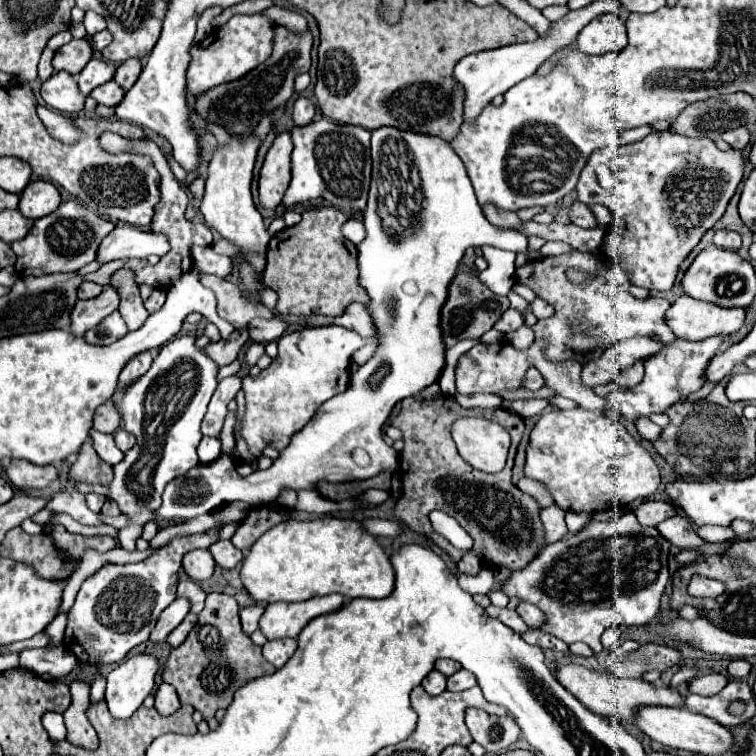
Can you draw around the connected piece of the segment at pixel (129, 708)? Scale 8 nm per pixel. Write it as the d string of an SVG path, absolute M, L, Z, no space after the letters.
M140 653L140 655L132 655L132 657L120 661L116 667L112 667L108 671L108 675L106 675L108 685L106 685L106 697L104 699L108 703L112 717L128 719L142 705L142 701L154 689L154 677L156 677L158 669L160 669L158 659L152 653Z

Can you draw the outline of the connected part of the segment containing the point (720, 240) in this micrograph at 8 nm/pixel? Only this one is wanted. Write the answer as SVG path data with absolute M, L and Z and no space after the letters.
M716 231L714 233L714 245L722 247L722 249L730 249L730 251L738 251L742 245L742 239L738 233L734 231Z

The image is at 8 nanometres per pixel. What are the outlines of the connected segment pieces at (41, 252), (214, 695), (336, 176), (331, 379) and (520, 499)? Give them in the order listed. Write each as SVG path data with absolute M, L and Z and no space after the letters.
M76 201L62 203L54 213L38 219L26 239L14 241L12 251L16 253L18 275L46 275L46 273L68 273L78 271L96 259L102 239L116 227L116 223L94 215L90 209Z
M208 593L206 607L202 609L198 623L186 641L170 653L166 663L164 681L174 685L180 701L200 711L204 719L214 717L218 709L226 709L242 685L276 671L276 667L262 657L262 647L256 647L242 631L238 613L240 607L234 597L224 593Z
M314 121L292 129L292 183L282 205L290 207L314 199L324 199L342 211L364 211L370 185L370 131L336 121Z
M338 325L310 327L282 335L278 339L276 359L272 359L258 377L244 377L242 391L246 395L246 413L240 433L248 451L258 459L268 445L278 451L286 449L292 435L302 431L302 425L314 417L324 401L346 391L350 381L350 357L362 345L364 339L358 333Z
M440 393L436 399L404 399L400 413L390 421L390 425L394 425L396 429L402 431L402 441L404 441L404 449L400 451L400 463L398 463L398 475L404 481L404 491L402 497L396 503L396 517L412 531L426 535L428 539L432 539L434 543L442 543L442 537L438 537L438 533L432 529L432 523L428 519L430 511L440 509L448 515L452 515L460 527L474 539L474 553L478 553L478 557L490 565L490 567L510 567L510 569L524 569L540 551L542 545L542 521L540 521L540 507L538 503L522 493L518 487L512 485L512 465L514 465L514 453L516 447L522 439L524 433L524 419L518 415L512 415L504 409L504 429L512 435L512 447L508 453L508 463L506 467L496 473L496 475L488 475L482 473L474 467L470 467L460 453L456 451L456 445L450 437L450 425L452 421L456 421L458 417L466 415L466 411L458 405L458 401L452 395L444 395Z

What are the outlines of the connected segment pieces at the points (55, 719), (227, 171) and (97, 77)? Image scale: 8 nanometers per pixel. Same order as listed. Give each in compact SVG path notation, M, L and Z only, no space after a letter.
M44 713L42 723L44 723L44 727L54 743L66 738L66 727L64 727L64 719L60 713Z
M230 133L230 139L226 145L218 145L208 167L208 179L206 179L206 193L202 197L200 211L206 219L208 227L214 227L224 239L236 243L244 251L256 251L266 253L266 245L270 241L268 231L264 229L262 215L258 213L254 201L252 201L252 177L254 177L254 163L256 153L260 147L258 137L240 139L238 135Z
M90 59L88 65L78 73L78 87L84 95L90 95L92 89L98 85L110 81L116 73L116 65L102 61L102 59Z

